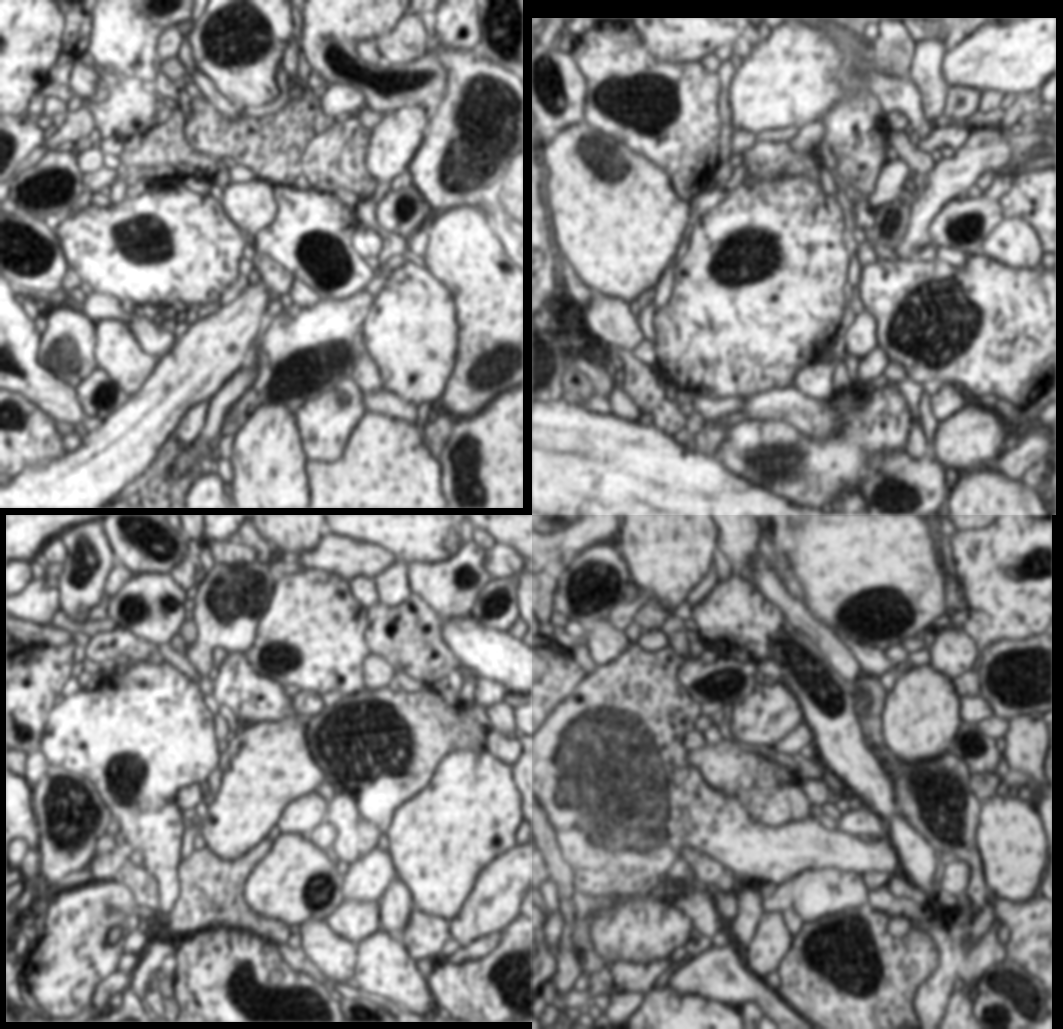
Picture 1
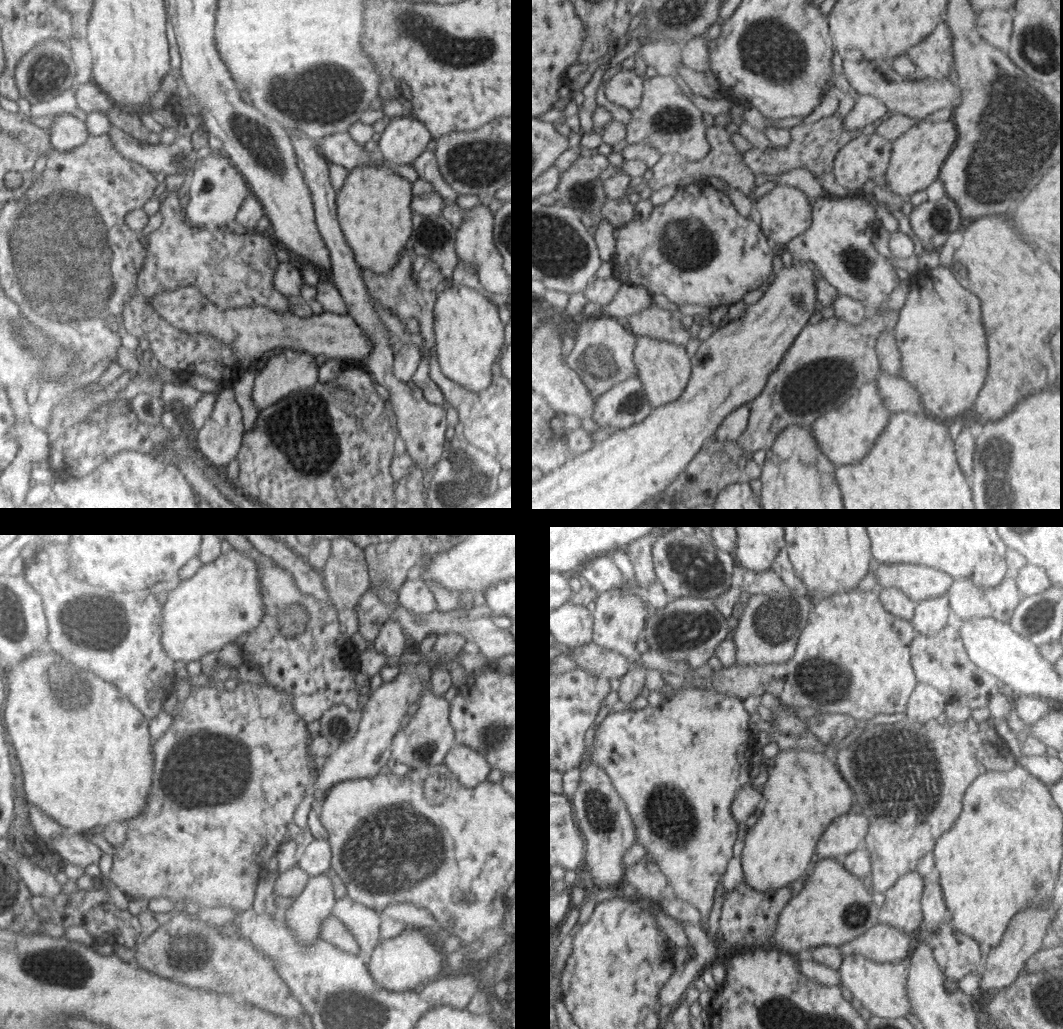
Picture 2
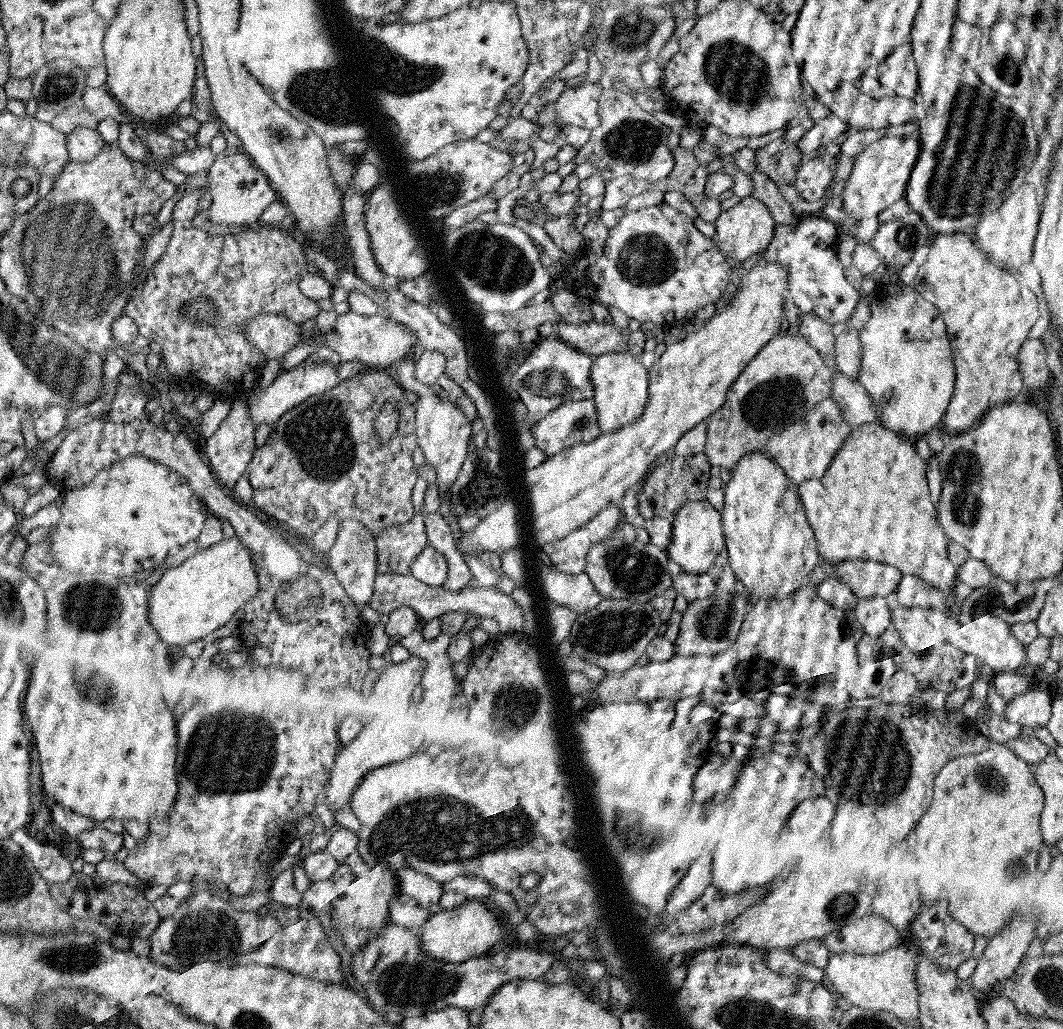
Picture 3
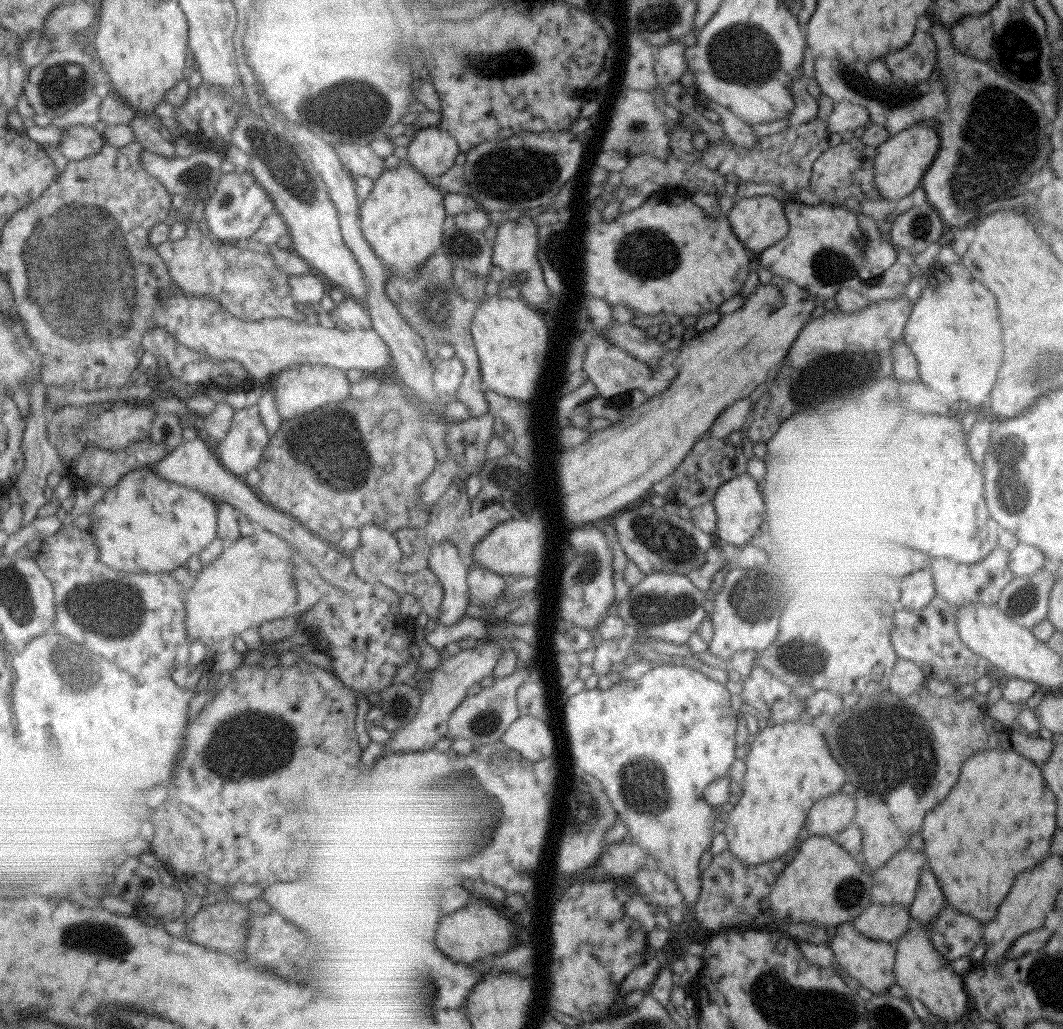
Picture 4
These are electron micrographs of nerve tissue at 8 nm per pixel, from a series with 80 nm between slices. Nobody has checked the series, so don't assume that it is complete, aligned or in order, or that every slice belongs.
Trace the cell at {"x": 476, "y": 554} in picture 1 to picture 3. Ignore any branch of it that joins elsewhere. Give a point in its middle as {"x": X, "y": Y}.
{"x": 913, "y": 592}

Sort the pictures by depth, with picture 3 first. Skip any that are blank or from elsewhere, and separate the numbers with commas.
3, 2, 4, 1

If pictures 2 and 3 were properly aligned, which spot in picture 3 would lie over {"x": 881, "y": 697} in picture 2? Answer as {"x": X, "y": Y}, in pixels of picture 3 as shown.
{"x": 857, "y": 679}

